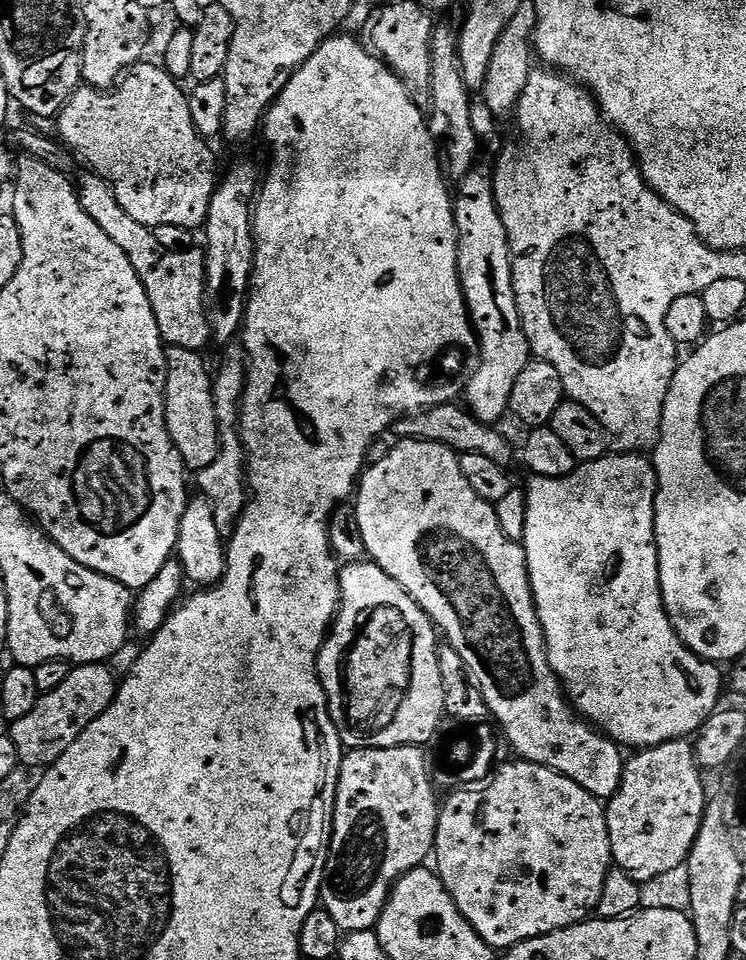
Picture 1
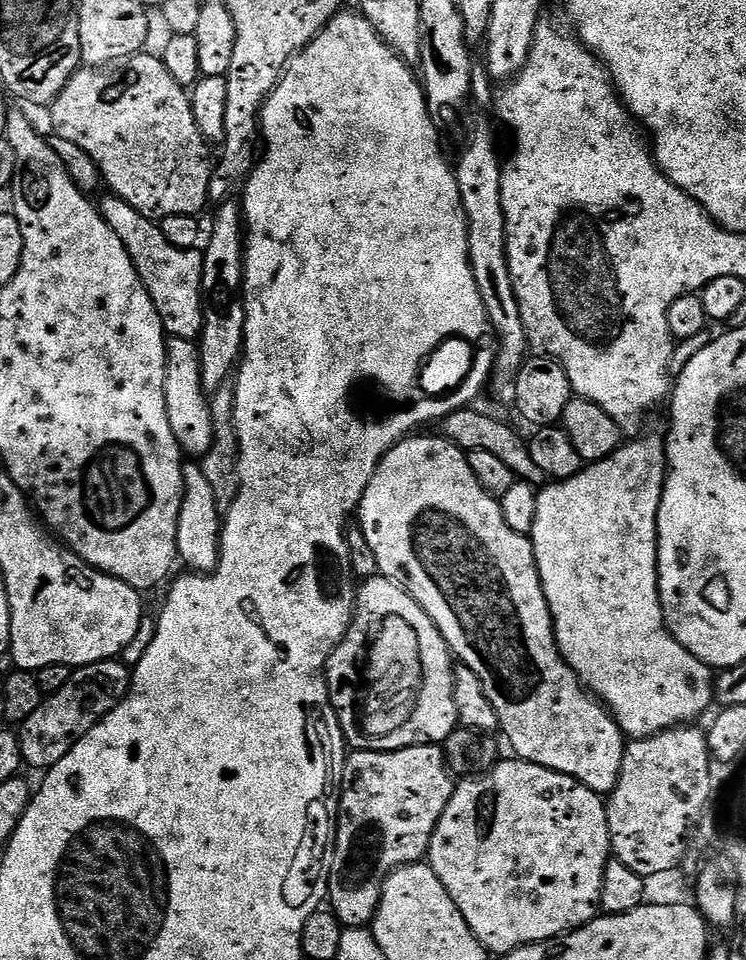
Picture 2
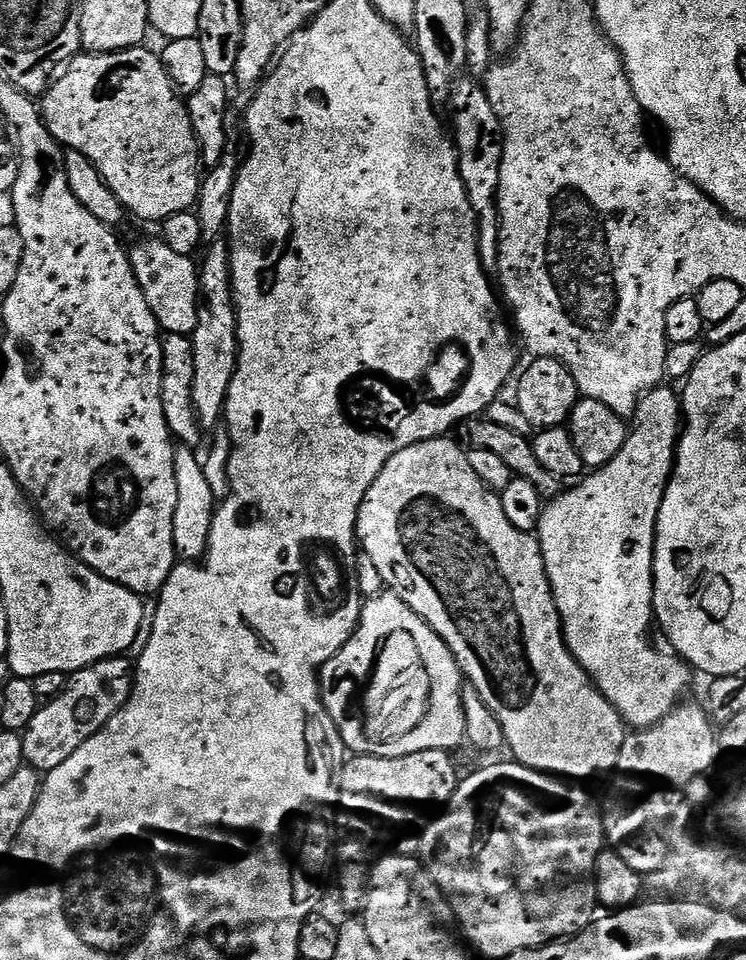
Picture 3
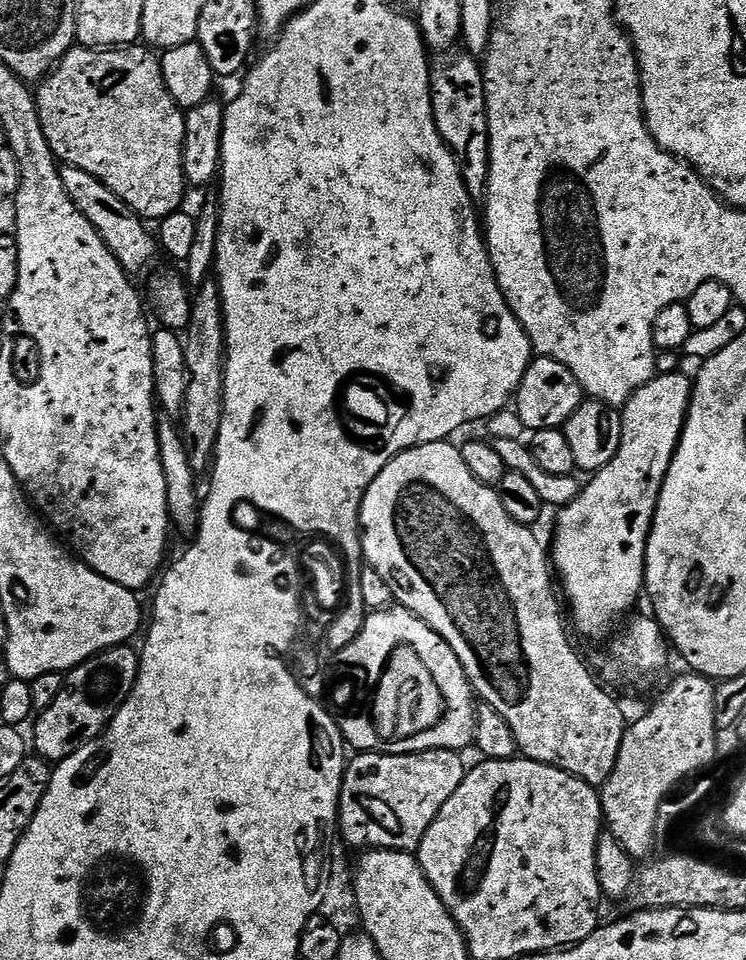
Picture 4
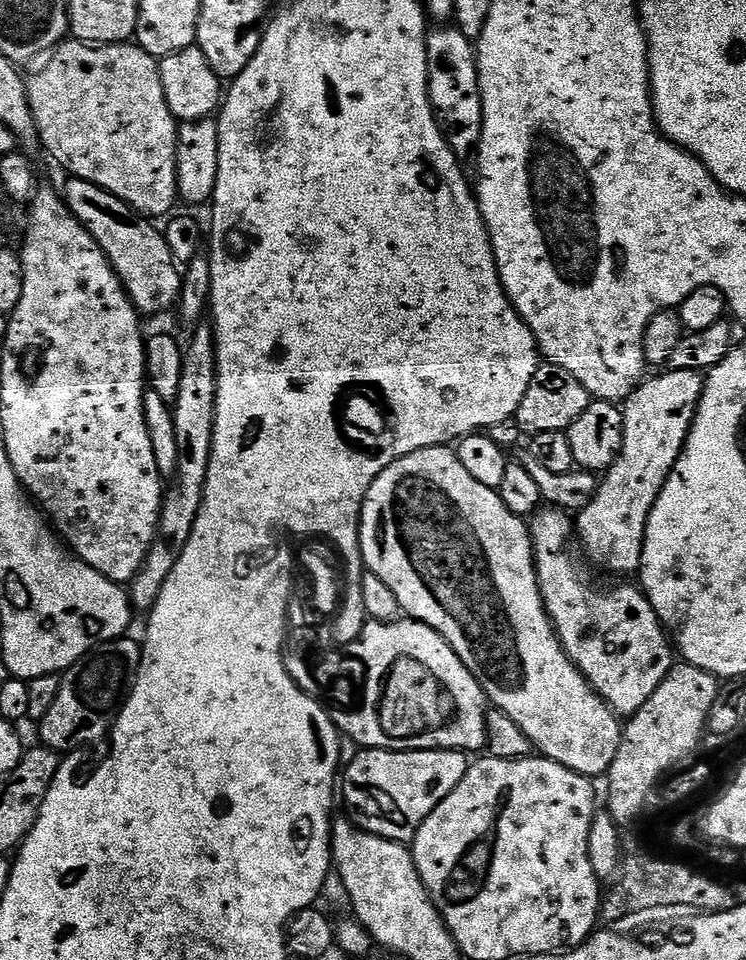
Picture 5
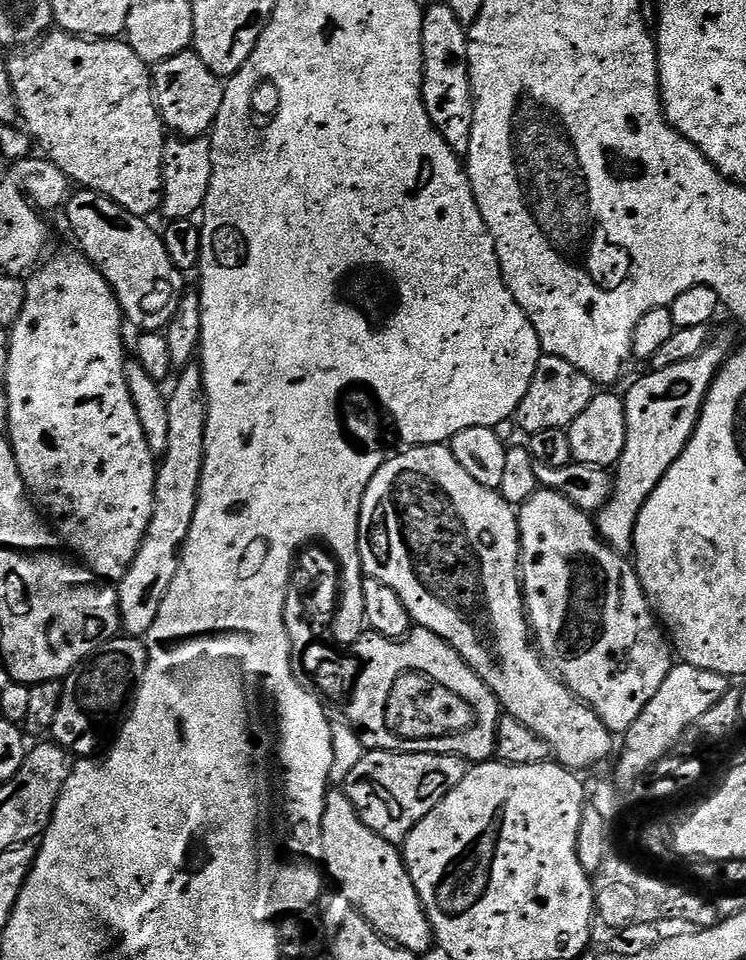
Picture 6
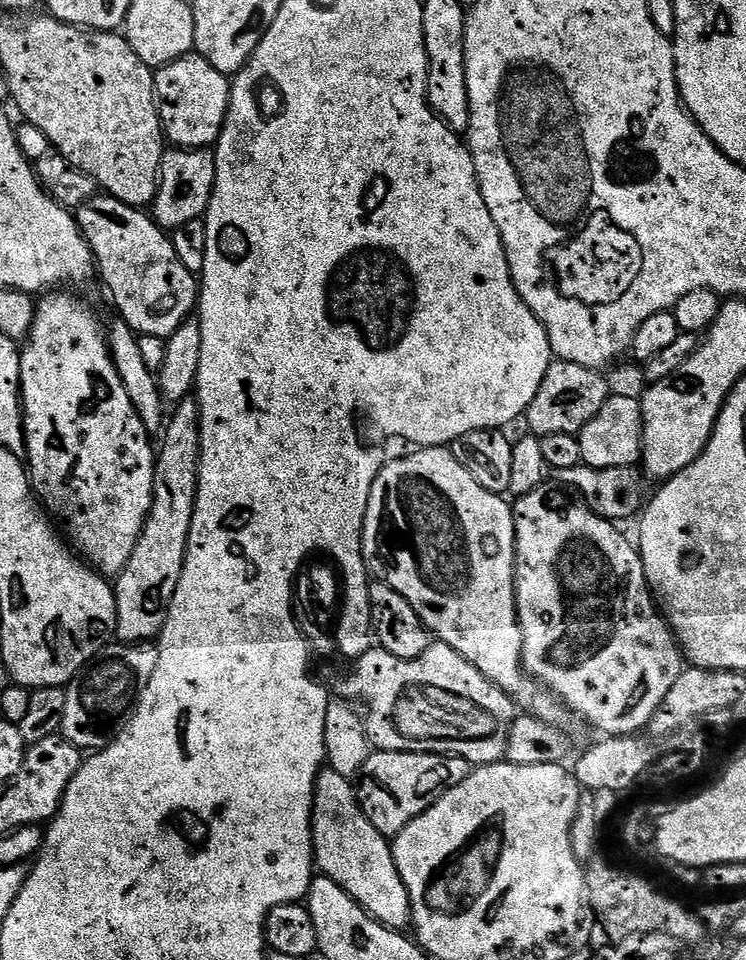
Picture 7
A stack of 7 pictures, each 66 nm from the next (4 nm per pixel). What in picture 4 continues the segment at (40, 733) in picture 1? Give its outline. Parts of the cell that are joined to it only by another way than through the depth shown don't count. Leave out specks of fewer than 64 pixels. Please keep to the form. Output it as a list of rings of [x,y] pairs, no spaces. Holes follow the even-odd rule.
[[[132,646],[107,648],[82,662],[64,677],[64,688],[50,706],[35,717],[30,744],[35,755],[49,762],[72,756],[83,744],[99,741],[108,723],[131,692],[140,669],[140,657]]]

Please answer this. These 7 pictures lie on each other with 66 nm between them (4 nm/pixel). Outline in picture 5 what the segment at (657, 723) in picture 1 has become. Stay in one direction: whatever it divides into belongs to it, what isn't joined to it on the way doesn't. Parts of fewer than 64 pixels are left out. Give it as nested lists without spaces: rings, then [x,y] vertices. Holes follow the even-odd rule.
[[[674,368],[664,370],[653,380],[645,379],[623,401],[624,433],[620,452],[597,483],[592,501],[574,520],[585,554],[598,567],[608,572],[635,573],[639,569],[650,510],[684,449],[703,393],[704,376],[699,371]]]

